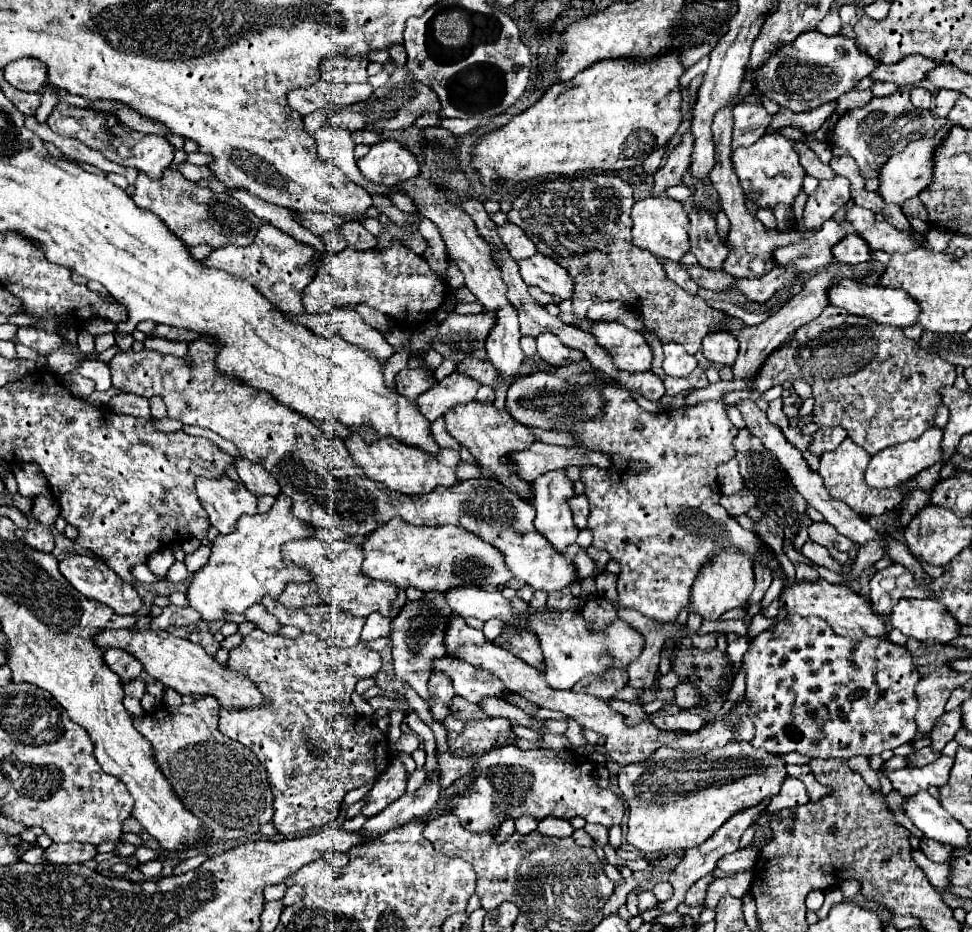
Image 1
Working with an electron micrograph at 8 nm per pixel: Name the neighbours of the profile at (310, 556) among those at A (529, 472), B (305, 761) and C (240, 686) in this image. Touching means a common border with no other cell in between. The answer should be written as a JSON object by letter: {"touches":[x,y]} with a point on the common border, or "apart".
{"A":"apart","B":{"touches":[389,608]},"C":"apart"}

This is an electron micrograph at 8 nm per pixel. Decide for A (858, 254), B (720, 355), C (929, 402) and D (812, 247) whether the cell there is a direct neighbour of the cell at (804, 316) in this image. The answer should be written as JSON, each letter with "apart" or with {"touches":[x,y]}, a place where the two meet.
{"A":{"touches":[850,264]},"B":{"touches":[738,345]},"C":{"touches":[785,342]},"D":{"touches":[824,267]}}

